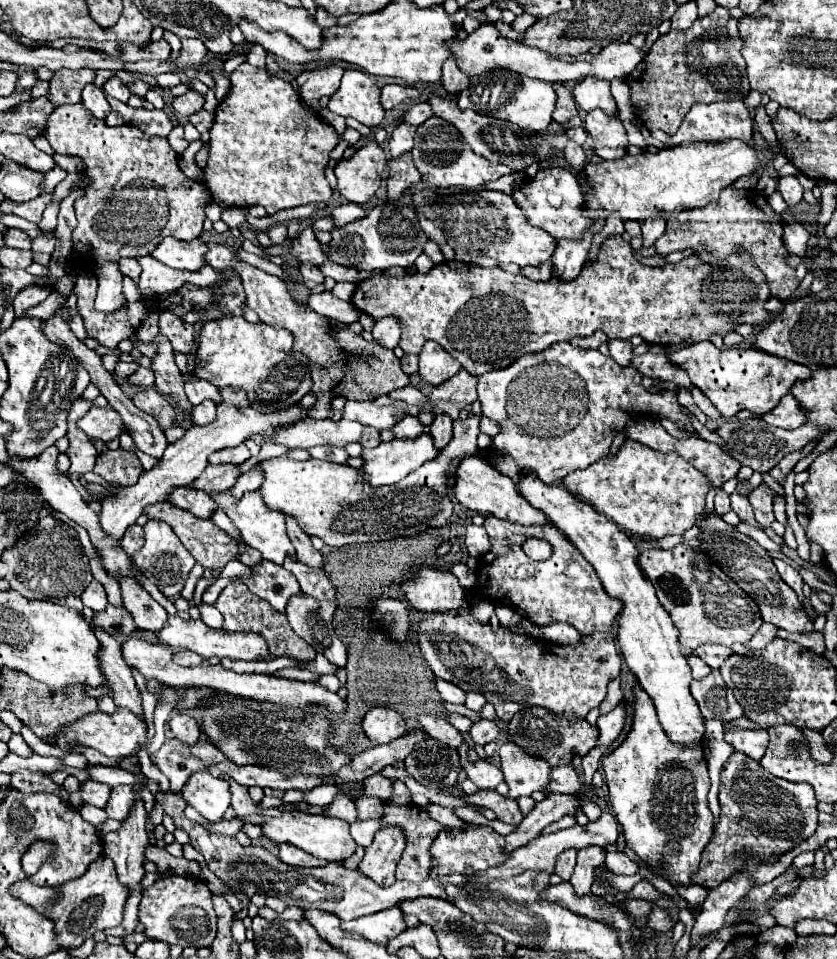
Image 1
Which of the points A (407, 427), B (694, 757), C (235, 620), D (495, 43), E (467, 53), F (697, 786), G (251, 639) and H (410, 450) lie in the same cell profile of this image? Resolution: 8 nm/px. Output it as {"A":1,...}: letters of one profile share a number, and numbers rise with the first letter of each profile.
{"A":1,"B":2,"C":3,"D":4,"E":4,"F":2,"G":5,"H":6}

